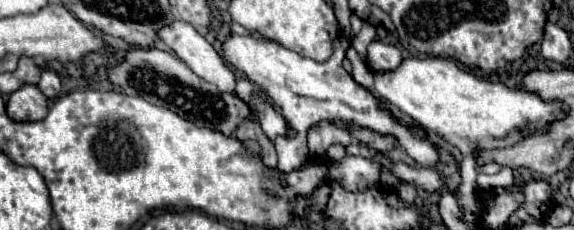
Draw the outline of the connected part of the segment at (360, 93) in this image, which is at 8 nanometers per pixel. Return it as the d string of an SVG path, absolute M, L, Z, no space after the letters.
M231 34L221 44L221 52L223 52L225 62L235 72L247 76L253 84L257 84L273 100L273 104L279 110L283 110L283 114L289 118L289 122L298 132L297 136L291 140L281 138L281 136L275 138L275 148L279 154L279 168L283 172L291 172L291 170L295 170L295 166L303 164L301 160L308 159L306 132L320 120L355 122L359 126L369 126L381 134L393 134L393 136L397 136L397 142L407 150L407 154L417 164L421 164L421 166L437 164L437 158L439 158L437 148L429 140L415 138L403 124L393 120L391 114L385 112L385 108L381 108L377 98L369 90L359 86L343 70L341 64L343 64L345 52L347 52L347 46L349 44L345 38L337 38L337 48L335 48L333 56L327 62L315 62L311 58L299 56L297 52L293 52L277 42L271 42L265 38L255 38L255 36Z

